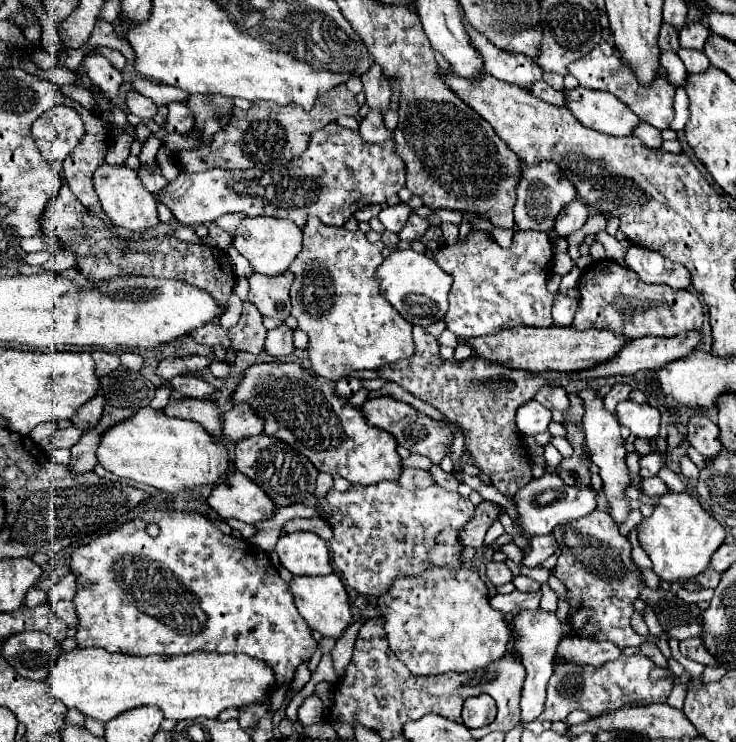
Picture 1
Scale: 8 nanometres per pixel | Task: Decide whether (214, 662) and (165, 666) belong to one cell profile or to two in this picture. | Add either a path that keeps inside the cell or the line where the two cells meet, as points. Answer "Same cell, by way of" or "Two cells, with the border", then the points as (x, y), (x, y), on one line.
Same cell, by way of (173, 664)

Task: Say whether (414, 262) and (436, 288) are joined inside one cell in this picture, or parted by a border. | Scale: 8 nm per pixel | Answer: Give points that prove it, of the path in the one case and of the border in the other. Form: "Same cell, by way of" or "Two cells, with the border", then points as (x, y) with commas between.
Same cell, by way of (424, 277)

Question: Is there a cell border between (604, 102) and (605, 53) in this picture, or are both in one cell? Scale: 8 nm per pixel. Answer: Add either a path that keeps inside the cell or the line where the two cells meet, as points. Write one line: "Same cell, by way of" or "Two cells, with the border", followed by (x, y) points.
Two cells, with the border (580, 86), (612, 93), (621, 102), (624, 102), (625, 106), (629, 107), (629, 110), (634, 111), (642, 121)

